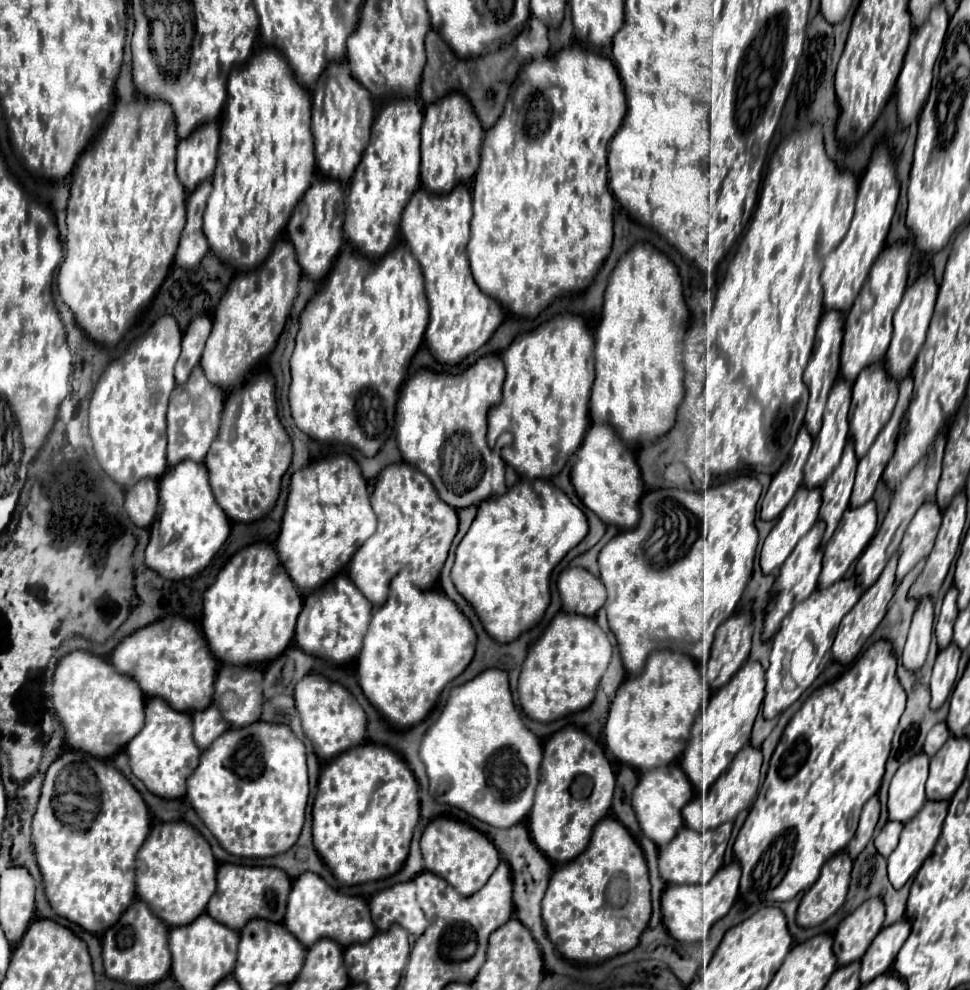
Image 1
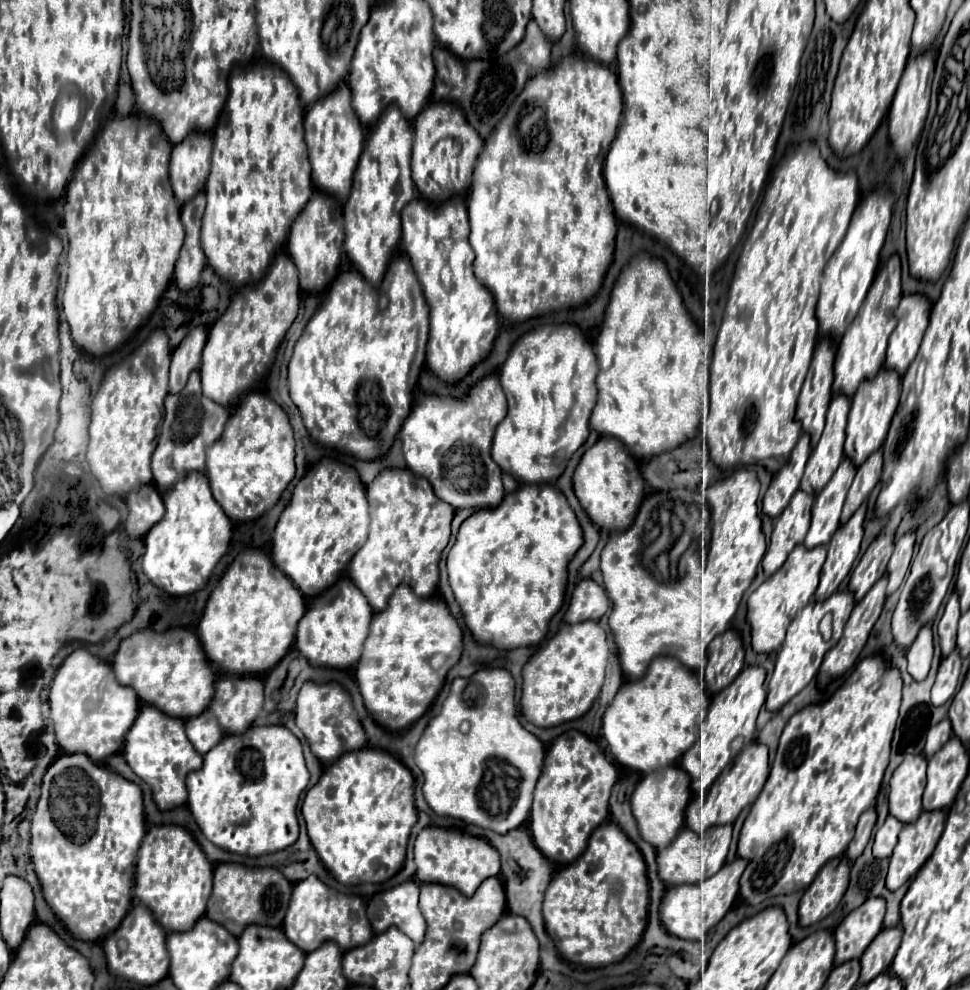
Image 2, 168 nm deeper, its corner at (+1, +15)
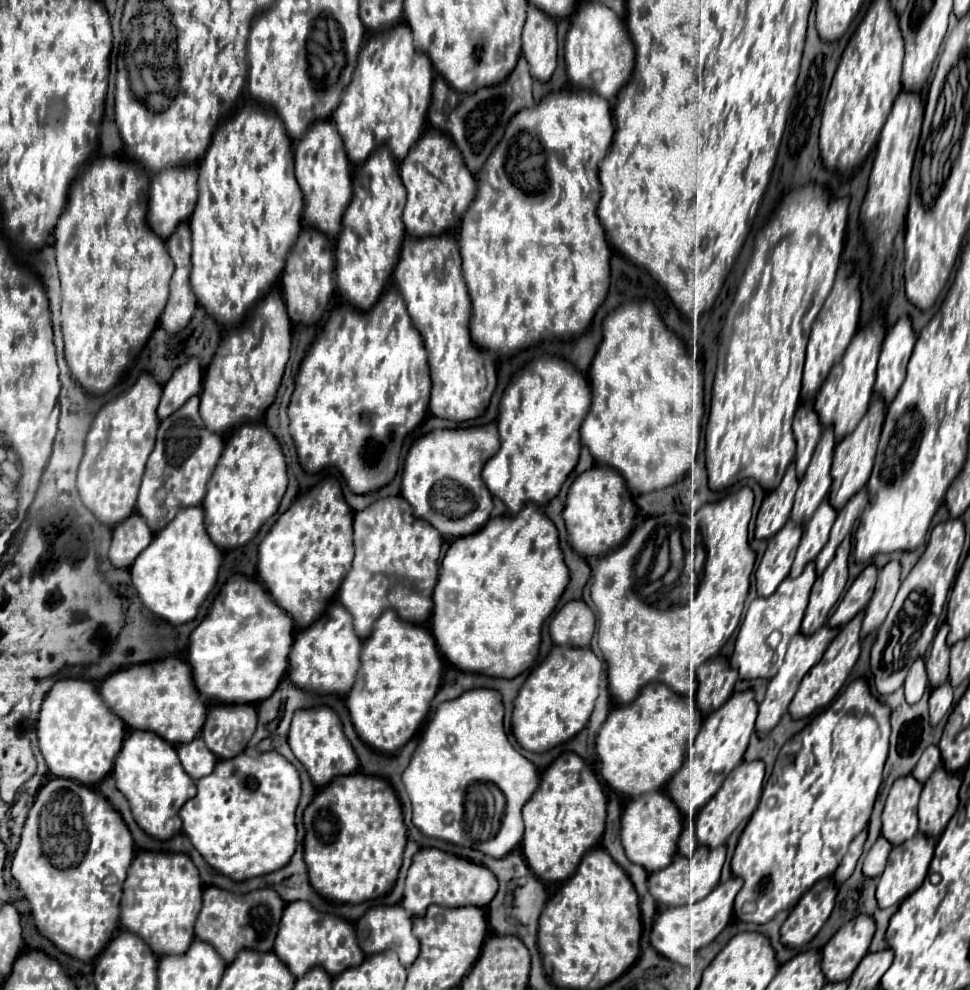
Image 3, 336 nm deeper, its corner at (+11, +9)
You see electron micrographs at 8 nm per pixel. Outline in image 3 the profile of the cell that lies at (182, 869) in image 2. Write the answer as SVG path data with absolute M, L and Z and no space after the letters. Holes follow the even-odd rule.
M140 851L124 881L124 895L120 901L122 929L140 935L158 957L180 955L194 939L194 921L202 909L202 891L200 873L188 855Z

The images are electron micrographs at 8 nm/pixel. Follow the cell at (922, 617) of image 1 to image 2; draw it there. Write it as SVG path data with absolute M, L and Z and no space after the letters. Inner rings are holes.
M930 625L920 629L918 639L906 653L906 659L908 659L908 673L916 681L924 681L932 665L932 629Z

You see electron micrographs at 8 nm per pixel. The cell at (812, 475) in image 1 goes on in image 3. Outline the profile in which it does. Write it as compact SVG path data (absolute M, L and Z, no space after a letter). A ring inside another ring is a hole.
M824 427L820 443L816 445L816 451L812 455L812 461L800 479L800 487L794 497L794 507L792 507L792 519L800 525L808 523L816 507L828 497L830 485L832 485L832 475L830 475L830 465L832 465L832 451L834 451L834 433L832 427Z

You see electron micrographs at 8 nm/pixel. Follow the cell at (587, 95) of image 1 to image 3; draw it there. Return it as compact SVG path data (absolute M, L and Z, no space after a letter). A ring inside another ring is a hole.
M564 87L510 119L500 143L476 175L476 195L458 231L464 279L472 299L470 331L476 345L510 357L542 339L582 335L590 325L610 285L610 247L596 219L600 201L596 171L612 137L610 103L590 89Z

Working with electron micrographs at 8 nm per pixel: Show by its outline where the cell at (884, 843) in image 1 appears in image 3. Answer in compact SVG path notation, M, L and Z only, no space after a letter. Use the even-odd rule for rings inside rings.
M882 835L876 839L876 843L872 845L872 849L868 851L866 859L864 859L864 875L868 877L880 877L884 867L886 867L886 861L888 861L888 853L890 853L892 845L888 839L884 839Z

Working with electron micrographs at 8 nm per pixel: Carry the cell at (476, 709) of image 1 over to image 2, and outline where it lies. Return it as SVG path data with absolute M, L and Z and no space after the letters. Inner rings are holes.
M494 669L478 671L468 679L454 679L442 711L430 721L418 741L416 765L424 775L424 799L436 815L452 817L482 829L494 829L494 833L502 835L510 833L510 829L522 827L528 821L532 791L542 775L544 755L544 745L516 719L512 675L504 669ZM462 723L470 725L466 733L460 731Z

